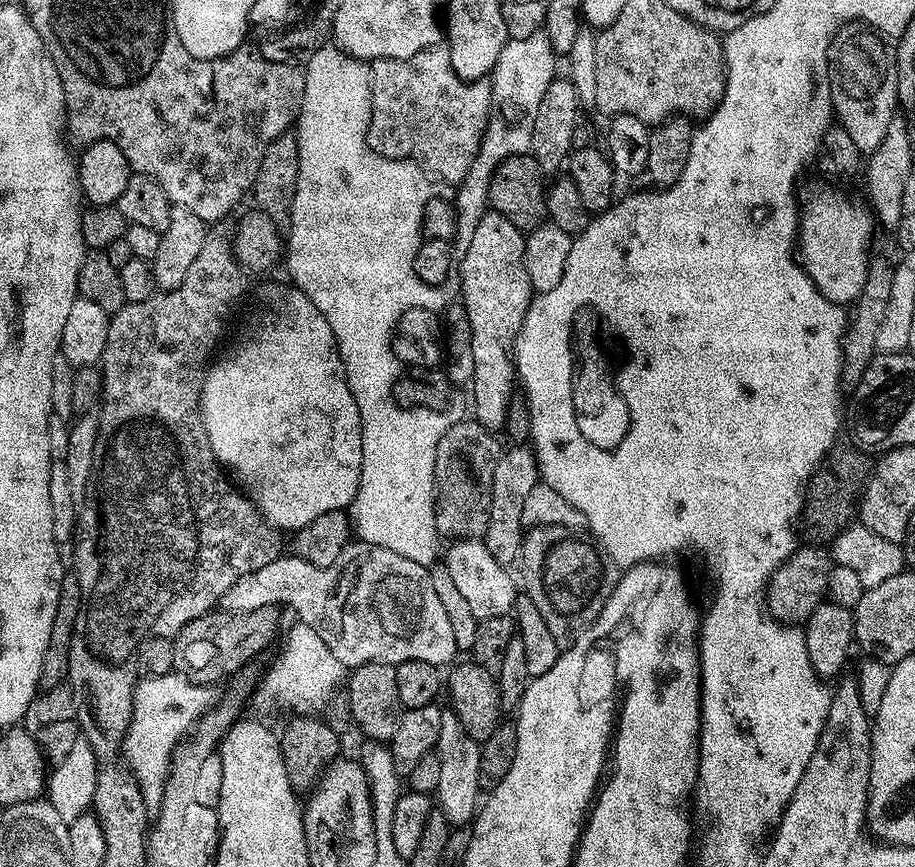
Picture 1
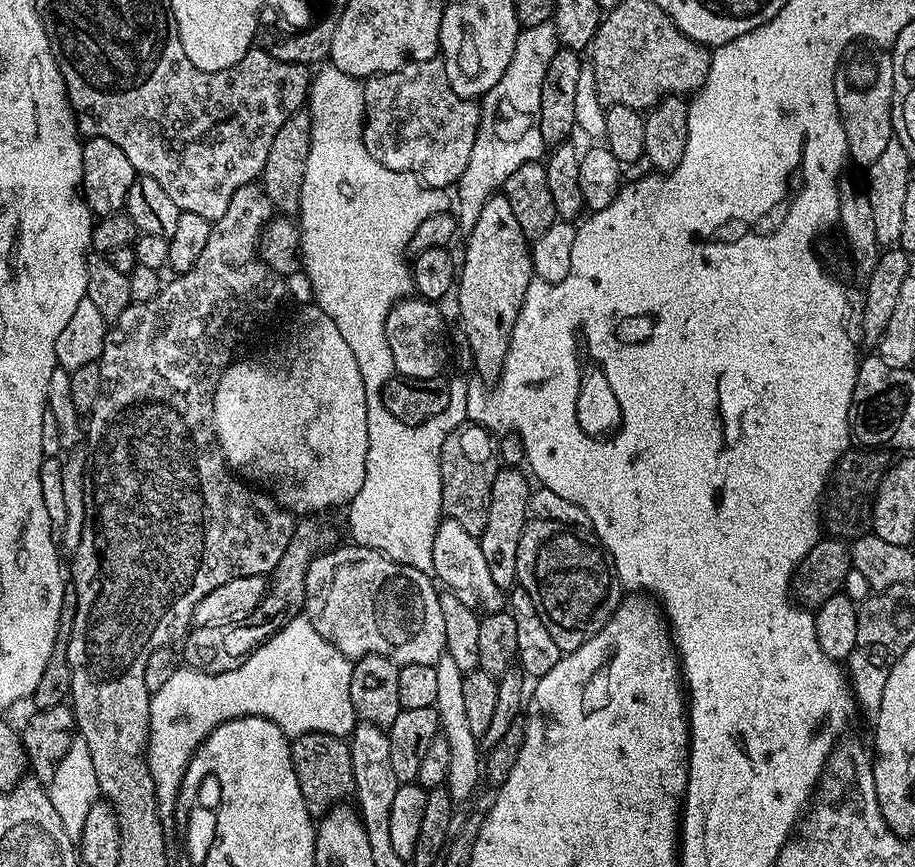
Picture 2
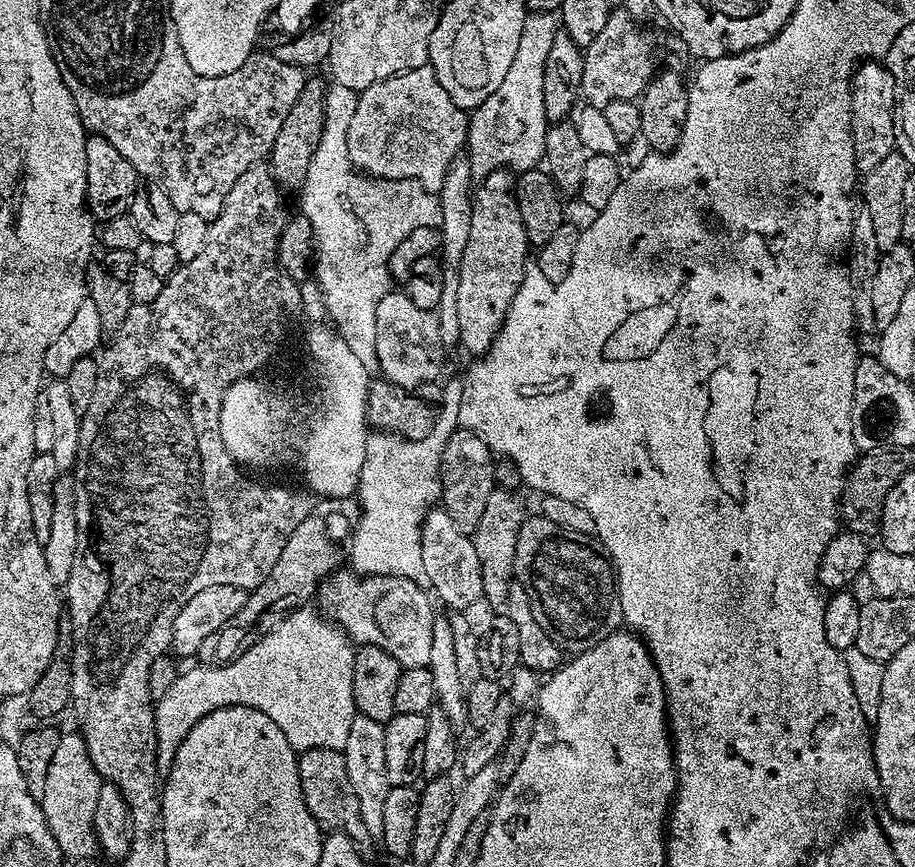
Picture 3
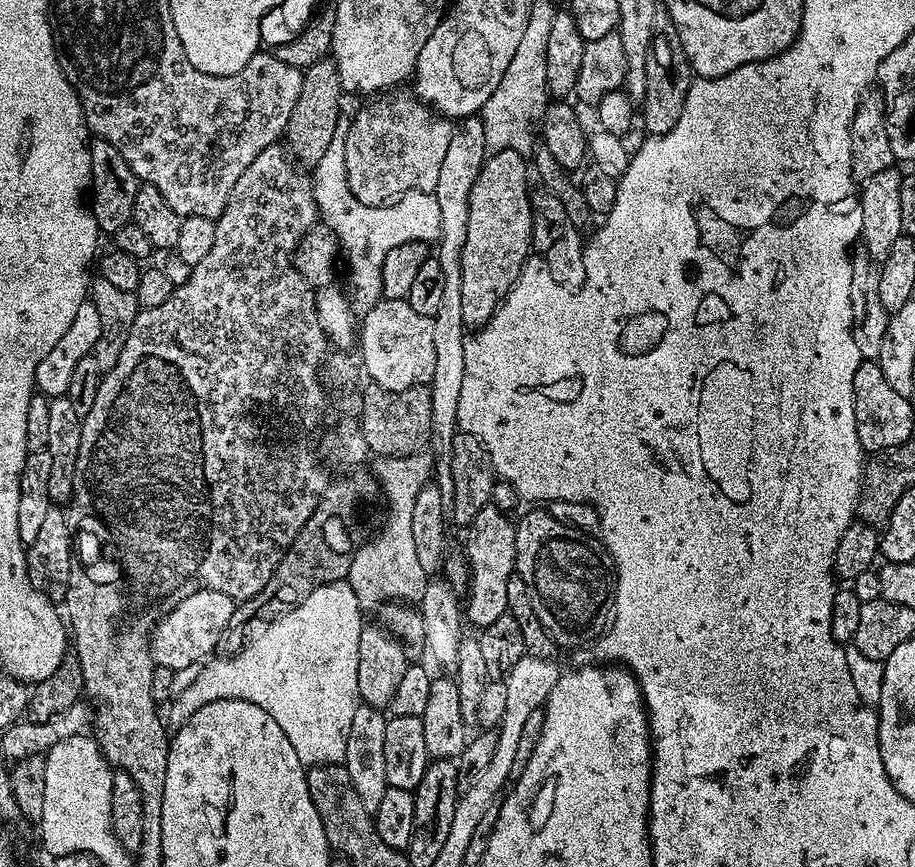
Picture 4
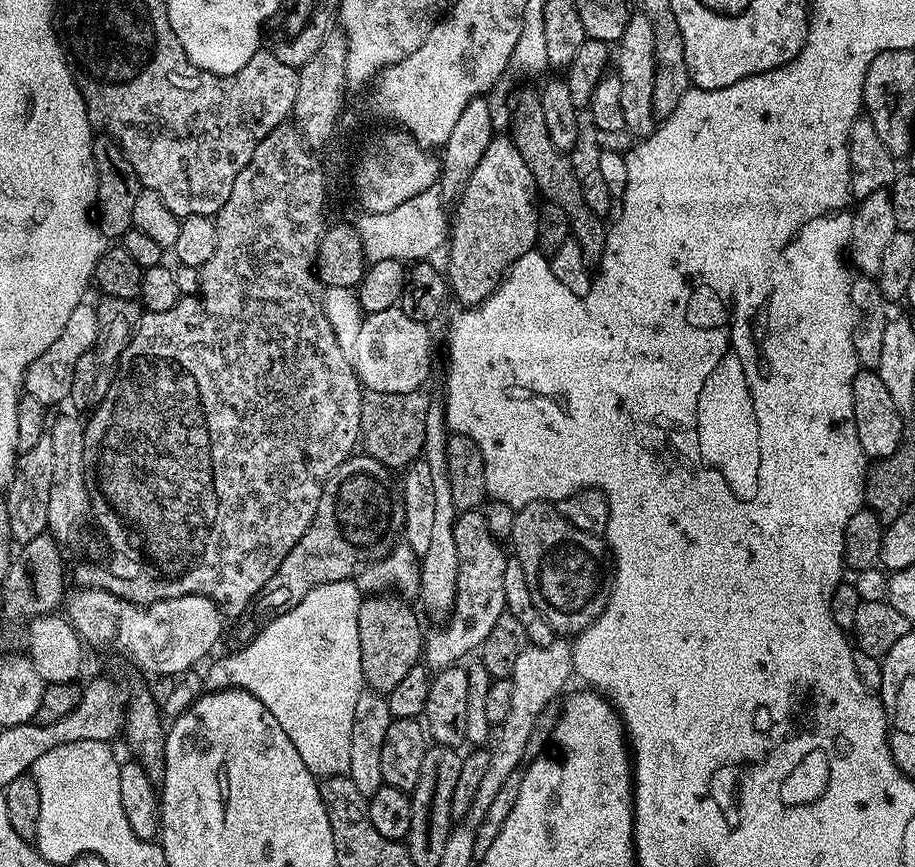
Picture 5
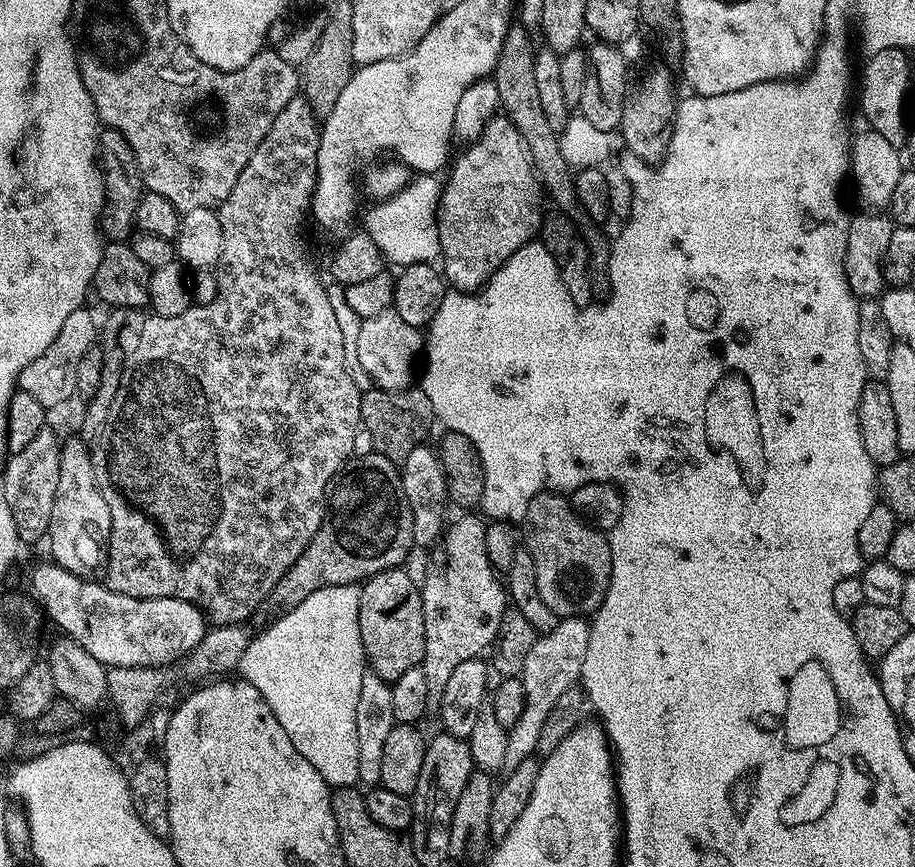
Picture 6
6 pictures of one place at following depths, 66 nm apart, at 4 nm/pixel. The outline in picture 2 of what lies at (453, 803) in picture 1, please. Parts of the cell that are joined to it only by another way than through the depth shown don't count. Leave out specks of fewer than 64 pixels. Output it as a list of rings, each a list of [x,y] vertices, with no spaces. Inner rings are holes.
[[[448,653],[440,656],[435,663],[437,675],[437,697],[433,704],[439,716],[440,732],[449,743],[450,761],[447,770],[447,782],[445,787],[452,796],[453,801],[460,802],[471,796],[477,782],[482,776],[482,756],[478,737],[473,734],[467,720],[466,705],[463,701],[462,682],[465,675],[455,665],[454,658]]]

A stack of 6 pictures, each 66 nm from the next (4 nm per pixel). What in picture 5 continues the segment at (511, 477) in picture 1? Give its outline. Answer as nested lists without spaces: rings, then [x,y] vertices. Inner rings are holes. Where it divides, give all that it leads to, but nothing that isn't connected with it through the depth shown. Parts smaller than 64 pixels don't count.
[[[483,511],[460,512],[454,525],[455,545],[458,546],[458,580],[456,605],[446,620],[448,628],[428,632],[422,653],[427,667],[432,670],[459,665],[463,656],[479,649],[494,630],[494,622],[505,615],[504,575],[509,557]]]

